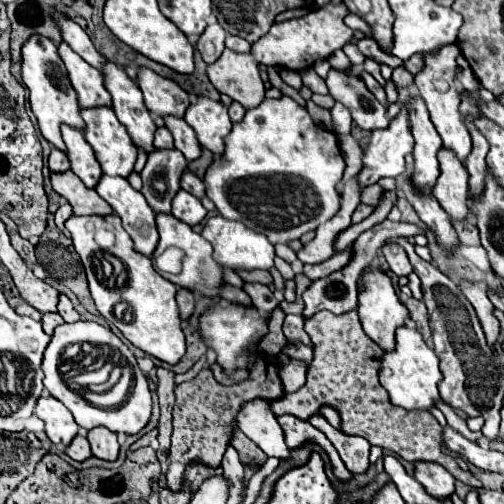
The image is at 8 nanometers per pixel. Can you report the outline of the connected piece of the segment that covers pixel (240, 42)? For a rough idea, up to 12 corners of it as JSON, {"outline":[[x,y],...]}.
{"outline":[[226,36],[225,45],[229,49],[248,53],[251,45],[245,39]]}

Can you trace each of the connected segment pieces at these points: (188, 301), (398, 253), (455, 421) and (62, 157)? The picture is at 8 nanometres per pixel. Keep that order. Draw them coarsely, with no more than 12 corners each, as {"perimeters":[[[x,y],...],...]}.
{"perimeters":[[[177,289],[181,319],[191,317],[195,297],[189,289]],[[385,243],[381,251],[397,277],[413,271],[405,249]],[[439,401],[437,409],[447,424],[465,438],[478,442],[481,431],[471,431],[452,407]],[[53,147],[49,169],[63,171],[71,167],[67,155]]]}

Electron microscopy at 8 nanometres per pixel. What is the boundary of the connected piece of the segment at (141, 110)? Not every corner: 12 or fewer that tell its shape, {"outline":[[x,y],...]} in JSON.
{"outline":[[105,59],[105,89],[133,143],[151,153],[157,125],[139,85]]}

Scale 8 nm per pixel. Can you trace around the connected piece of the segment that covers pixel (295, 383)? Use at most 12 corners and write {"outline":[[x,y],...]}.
{"outline":[[291,361],[279,373],[285,393],[301,389],[307,369]]}

